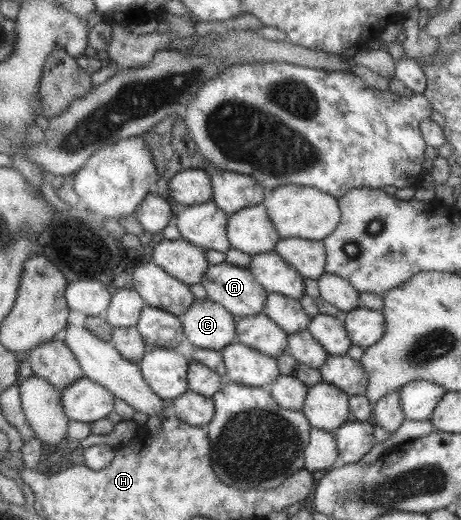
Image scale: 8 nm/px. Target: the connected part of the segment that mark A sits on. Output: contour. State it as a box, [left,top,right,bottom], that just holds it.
[200,262,268,318]

